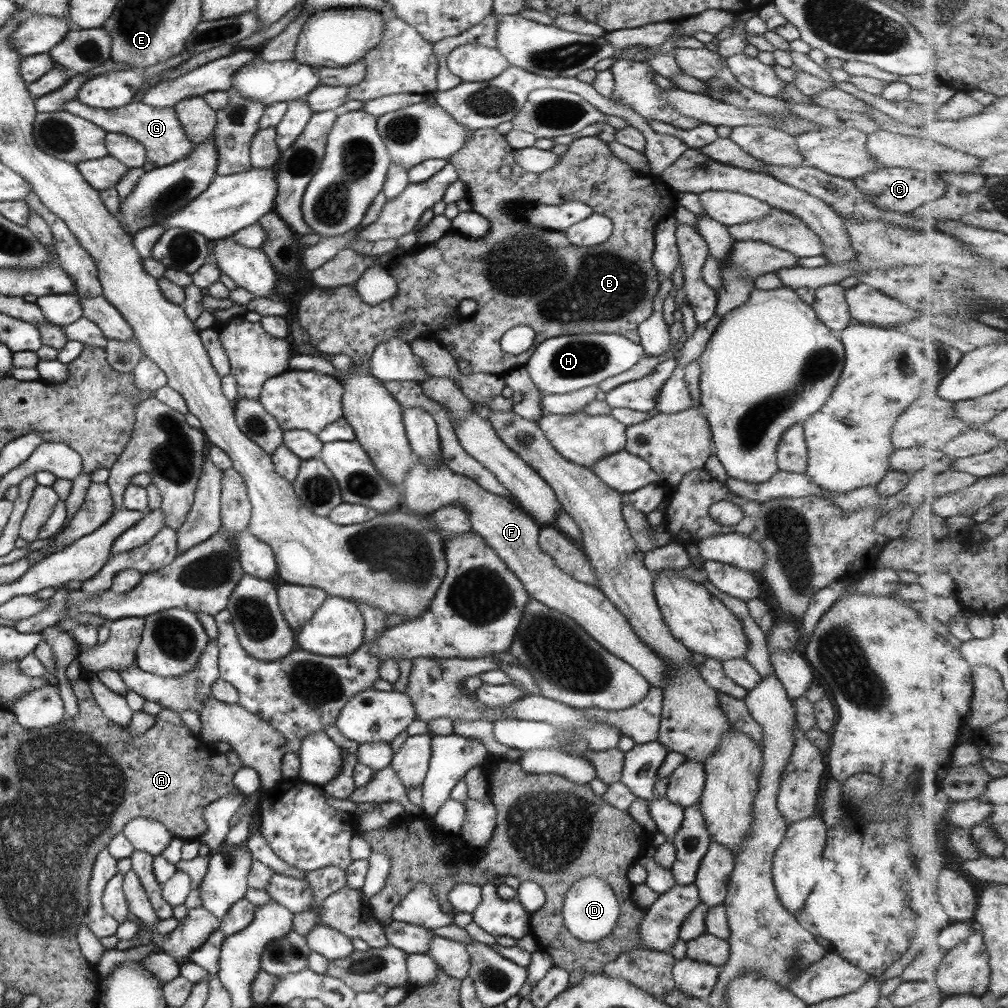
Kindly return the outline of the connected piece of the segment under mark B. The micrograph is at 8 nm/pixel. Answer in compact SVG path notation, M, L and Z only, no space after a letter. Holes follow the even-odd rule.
M495 128L471 131L467 143L463 143L459 151L447 157L447 162L452 164L457 178L466 187L465 197L470 203L470 210L488 220L487 234L470 239L450 229L435 242L393 258L383 267L395 281L395 296L379 304L367 305L361 301L355 292L354 283L337 288L312 289L299 298L295 316L296 323L307 334L313 348L330 355L346 354L352 363L361 363L369 360L379 343L391 337L399 337L409 344L417 337L433 338L455 359L457 369L463 375L484 372L502 377L506 372L524 366L529 359L529 352L511 355L500 349L502 334L517 325L527 325L535 330L533 348L547 338L567 332L615 333L635 344L639 343L640 338L635 329L651 314L653 298L660 285L659 274L651 263L654 225L671 214L677 204L676 192L659 178L635 171L615 157L607 143L589 136L573 139L555 166L541 174L523 171L515 163L513 149L507 145L504 135ZM501 165L511 169L509 178L499 176L497 169ZM573 200L583 202L591 208L591 212L611 219L612 231L607 240L595 246L577 248L562 231L529 226L525 219L515 213L517 208L524 208L525 205L560 205ZM467 299L476 302L477 309L471 317L458 318L457 305Z

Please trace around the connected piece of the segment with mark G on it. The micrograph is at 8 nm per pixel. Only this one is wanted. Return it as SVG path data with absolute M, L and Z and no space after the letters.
M76 98L63 101L59 108L61 108L61 111L69 112L95 124L105 132L119 133L141 143L145 153L145 162L142 164L144 172L183 159L195 147L191 140L187 140L187 136L185 136L179 120L177 120L173 108L153 108L140 101L131 101L129 104L119 108L102 109L88 107L81 104Z

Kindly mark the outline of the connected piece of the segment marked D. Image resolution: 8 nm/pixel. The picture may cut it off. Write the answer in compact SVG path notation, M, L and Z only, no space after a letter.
M587 876L577 880L566 892L562 903L564 926L571 936L584 942L597 942L606 938L619 919L619 904L616 895L604 879Z

